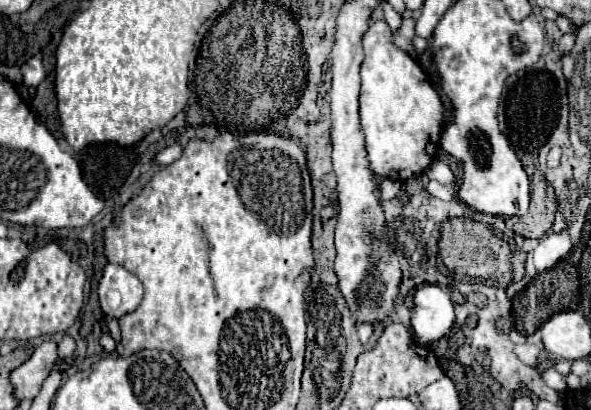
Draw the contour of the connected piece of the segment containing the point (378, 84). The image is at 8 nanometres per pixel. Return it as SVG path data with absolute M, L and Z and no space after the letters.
M379 20L369 26L363 36L363 52L365 60L361 66L361 96L359 96L359 114L361 114L361 130L365 132L365 148L371 170L383 178L405 182L407 178L421 174L435 158L441 136L443 122L443 104L437 90L431 86L419 64L399 48L391 44L391 30L387 22Z

